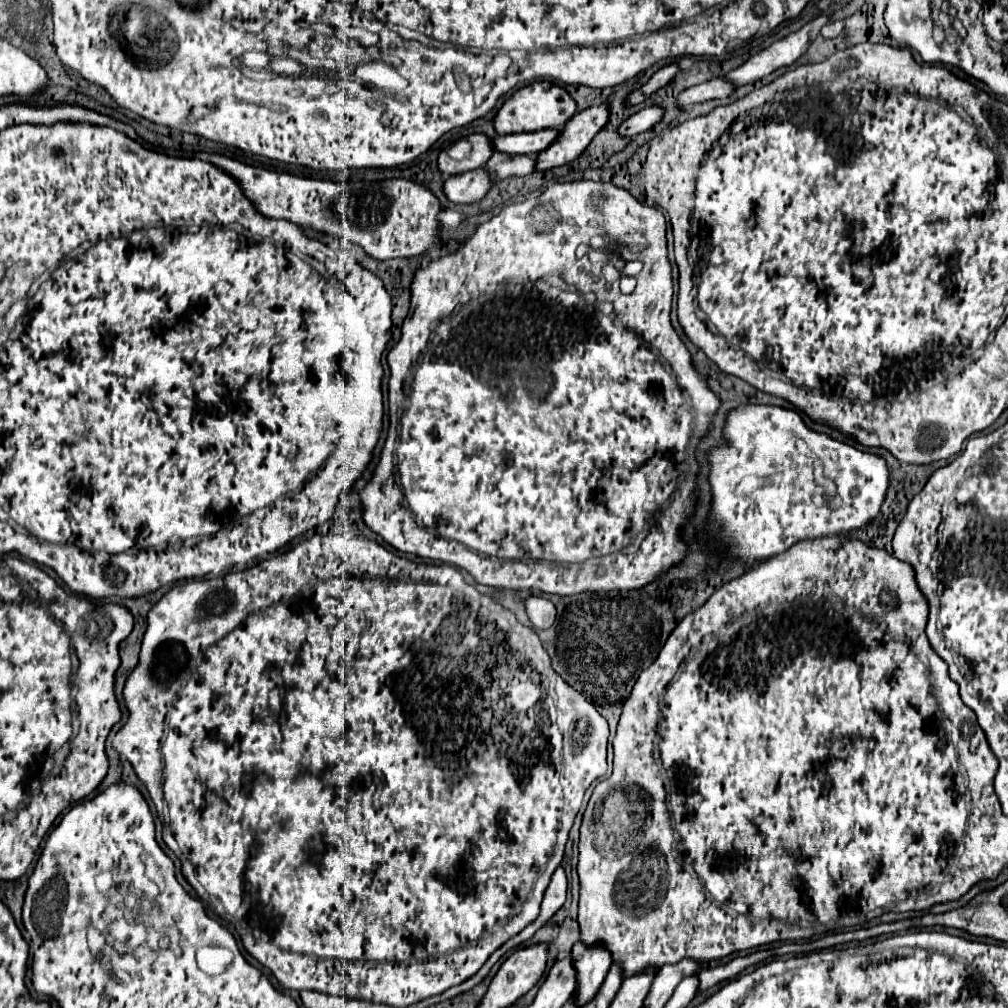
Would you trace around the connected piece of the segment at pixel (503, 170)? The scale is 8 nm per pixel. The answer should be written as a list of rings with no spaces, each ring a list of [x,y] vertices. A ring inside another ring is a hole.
[[[494,152],[492,158],[486,162],[494,174],[498,174],[498,180],[504,180],[508,176],[528,176],[536,170],[536,158],[528,154],[502,154]]]

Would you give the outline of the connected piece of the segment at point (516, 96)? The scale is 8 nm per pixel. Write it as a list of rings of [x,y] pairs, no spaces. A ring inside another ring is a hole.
[[[534,82],[520,90],[516,90],[504,106],[498,110],[494,118],[494,128],[498,134],[514,134],[514,132],[536,132],[544,128],[564,128],[566,122],[576,114],[576,102],[572,96],[554,82]]]

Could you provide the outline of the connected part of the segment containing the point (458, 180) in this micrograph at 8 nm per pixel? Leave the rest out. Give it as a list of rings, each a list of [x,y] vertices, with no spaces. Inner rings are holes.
[[[480,166],[470,172],[452,174],[444,180],[446,196],[456,204],[472,204],[486,196],[486,192],[494,186],[492,174]]]

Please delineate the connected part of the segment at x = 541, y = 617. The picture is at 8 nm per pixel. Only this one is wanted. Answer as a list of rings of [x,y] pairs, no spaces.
[[[528,596],[524,600],[524,608],[526,608],[526,614],[534,626],[550,628],[554,624],[556,608],[550,600],[546,600],[542,596]]]

